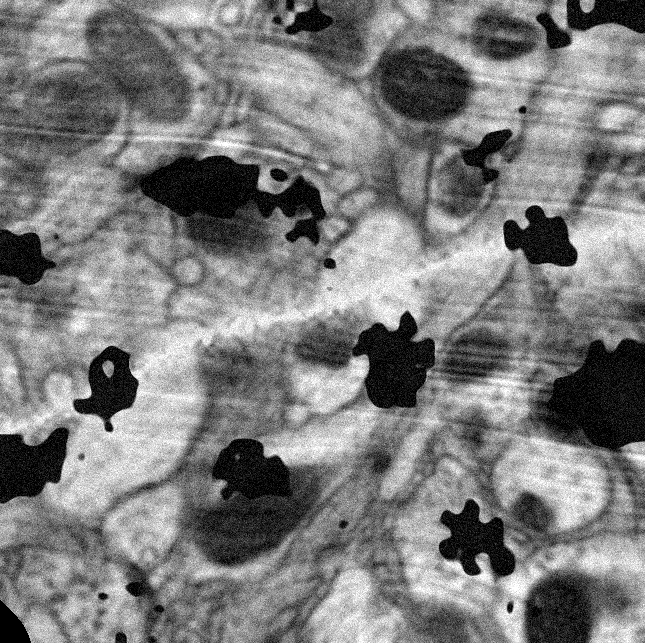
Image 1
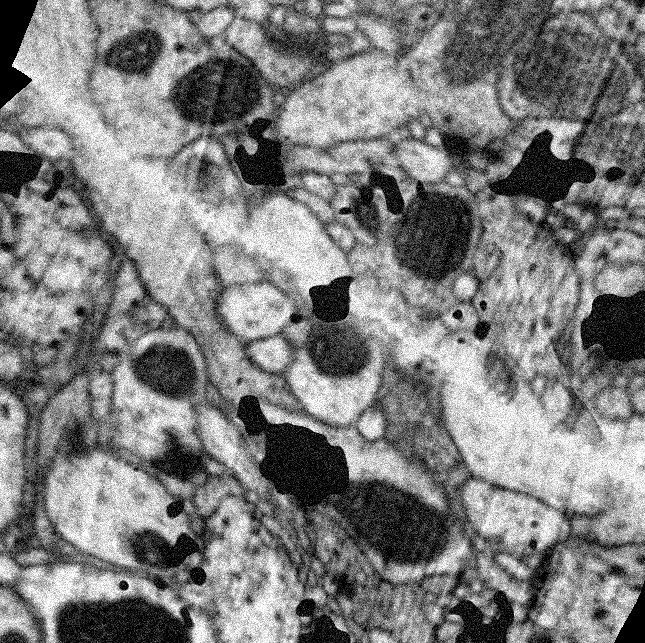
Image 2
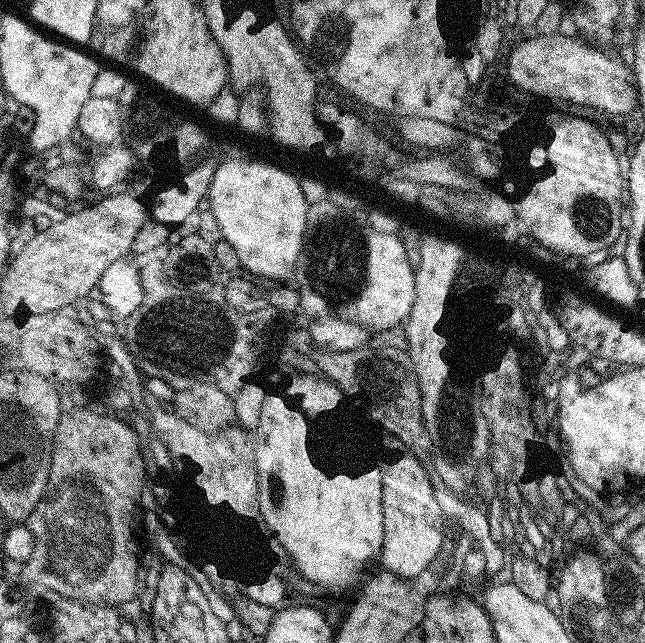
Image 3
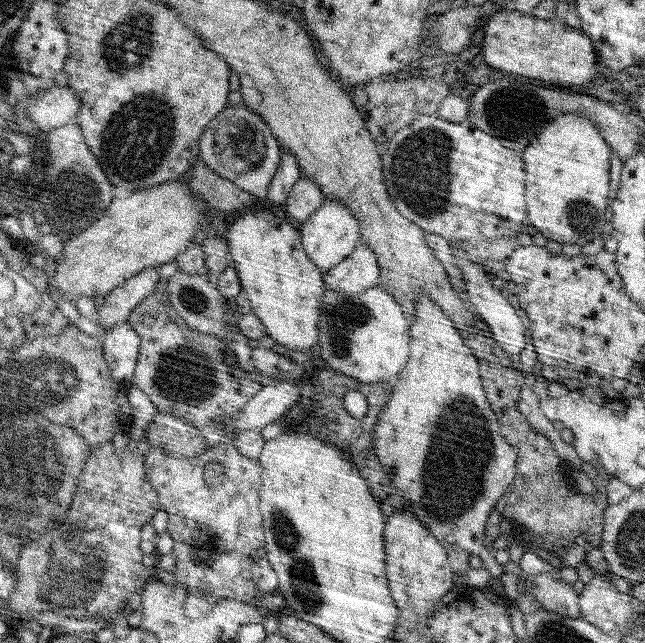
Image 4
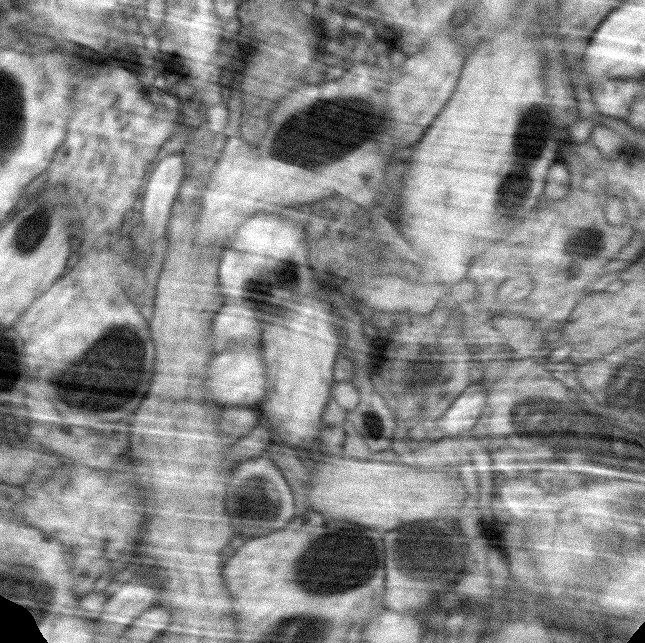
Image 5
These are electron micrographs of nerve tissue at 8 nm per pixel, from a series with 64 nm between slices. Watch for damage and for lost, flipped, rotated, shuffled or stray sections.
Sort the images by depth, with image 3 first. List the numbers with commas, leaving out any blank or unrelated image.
3, 2, 1, 4, 5

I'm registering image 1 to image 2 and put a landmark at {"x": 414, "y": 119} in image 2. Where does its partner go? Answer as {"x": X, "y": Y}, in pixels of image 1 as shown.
{"x": 242, "y": 103}

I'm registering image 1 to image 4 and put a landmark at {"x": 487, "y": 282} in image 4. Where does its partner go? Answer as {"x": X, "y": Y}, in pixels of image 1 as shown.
{"x": 419, "y": 448}

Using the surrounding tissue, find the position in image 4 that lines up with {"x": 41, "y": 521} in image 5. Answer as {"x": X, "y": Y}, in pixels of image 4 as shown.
{"x": 392, "y": 0}

